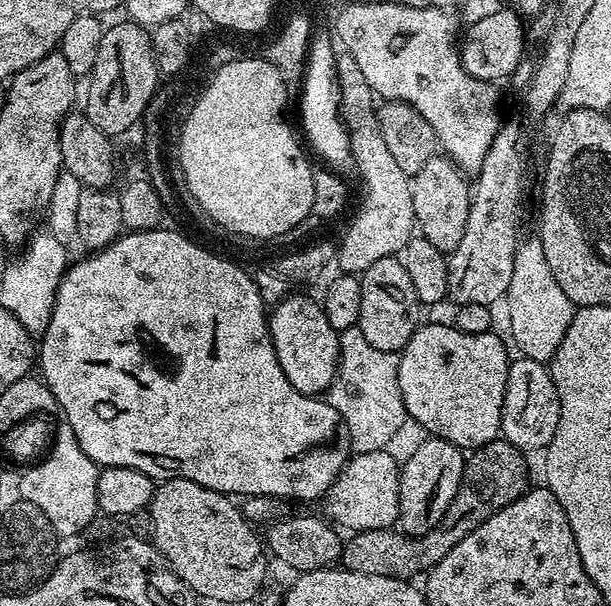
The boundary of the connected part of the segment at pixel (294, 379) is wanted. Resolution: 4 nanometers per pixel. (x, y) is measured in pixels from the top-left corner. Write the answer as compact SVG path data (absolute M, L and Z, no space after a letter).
M291 294L273 305L268 316L272 346L284 378L306 396L325 393L337 374L339 332L328 323L321 303L310 296Z

